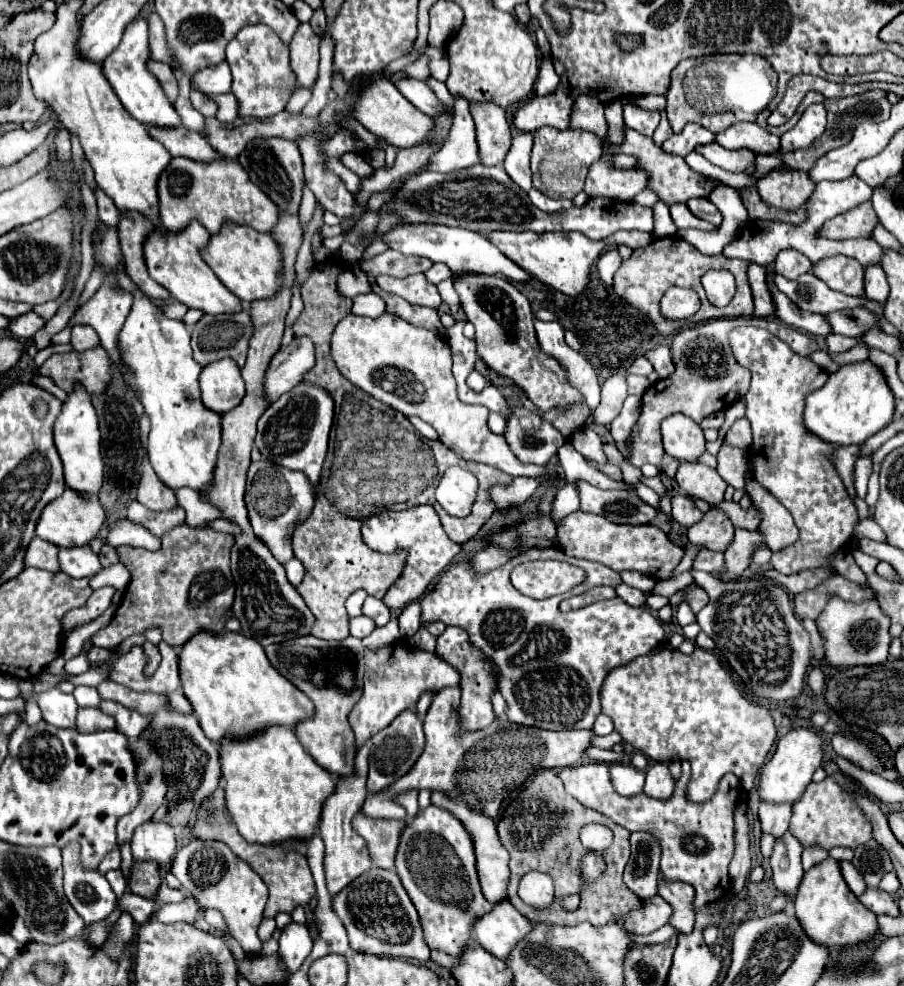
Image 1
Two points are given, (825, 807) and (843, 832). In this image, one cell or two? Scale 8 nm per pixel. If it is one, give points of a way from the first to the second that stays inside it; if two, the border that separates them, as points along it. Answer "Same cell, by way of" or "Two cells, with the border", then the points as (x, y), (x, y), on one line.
Same cell, by way of (833, 824)

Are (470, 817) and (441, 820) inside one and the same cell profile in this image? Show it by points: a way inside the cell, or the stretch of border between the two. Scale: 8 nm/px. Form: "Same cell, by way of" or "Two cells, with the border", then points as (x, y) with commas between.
Two cells, with the border (431, 805), (439, 806), (451, 812), (452, 816), (455, 816), (457, 821), (460, 821), (468, 831), (474, 847), (477, 877), (484, 896)

